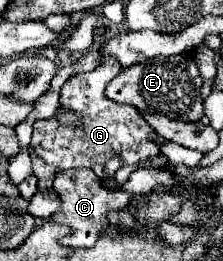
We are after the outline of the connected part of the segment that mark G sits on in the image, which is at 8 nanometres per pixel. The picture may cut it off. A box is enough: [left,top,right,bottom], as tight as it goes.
[32,55,160,171]

